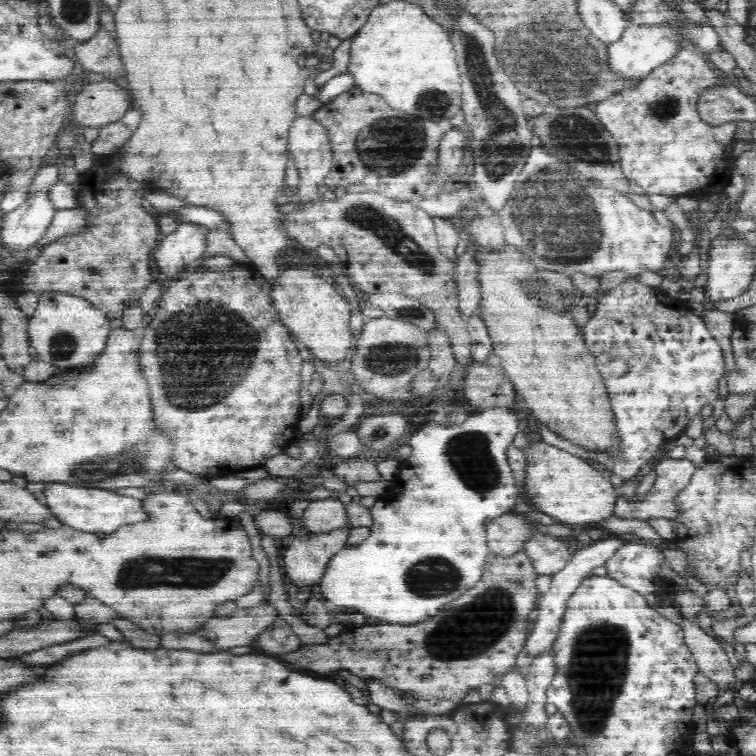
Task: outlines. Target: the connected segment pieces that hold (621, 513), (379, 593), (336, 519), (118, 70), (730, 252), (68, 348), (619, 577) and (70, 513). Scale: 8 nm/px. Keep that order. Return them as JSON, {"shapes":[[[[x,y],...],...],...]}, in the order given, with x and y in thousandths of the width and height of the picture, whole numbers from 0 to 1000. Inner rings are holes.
{"shapes":[[[[906,604],[902,607],[877,606],[865,616],[866,626],[869,627],[866,630],[866,639],[856,656],[852,657],[852,661],[843,663],[839,659],[837,663],[831,664],[820,656],[820,661],[817,661],[817,667],[815,667],[812,675],[812,685],[845,687],[852,689],[864,684],[869,684],[870,687],[893,685],[896,673],[890,669],[890,659],[913,638],[913,632],[918,627],[918,619],[918,612]]],[[[659,537],[653,540],[634,541],[631,546],[619,548],[616,556],[610,561],[599,561],[597,563],[587,563],[574,561],[573,558],[563,558],[562,563],[556,565],[545,575],[540,577],[538,586],[545,593],[540,607],[530,611],[528,615],[528,624],[517,636],[515,649],[507,656],[500,657],[497,664],[489,669],[489,681],[492,683],[491,704],[481,717],[474,720],[458,720],[442,730],[437,742],[430,747],[426,757],[423,771],[418,775],[419,782],[427,786],[427,794],[434,794],[437,799],[450,804],[450,807],[470,807],[481,812],[481,815],[495,815],[501,817],[505,824],[521,825],[548,825],[560,819],[566,819],[569,815],[577,815],[579,808],[585,808],[589,800],[601,791],[606,791],[608,786],[614,786],[616,780],[624,778],[635,762],[644,737],[649,733],[646,721],[643,720],[643,706],[640,688],[647,684],[655,684],[668,680],[673,675],[680,675],[684,667],[684,649],[677,636],[677,623],[671,610],[671,595],[677,589],[677,582],[685,574],[685,554],[683,546],[672,537]]],[[[429,659],[411,663],[407,672],[397,680],[397,685],[390,685],[385,677],[380,681],[410,705],[435,704],[444,698],[462,697],[454,669],[447,660]]],[[[135,33],[118,53],[97,56],[98,71],[106,87],[114,97],[127,95],[140,106],[168,103],[169,94],[159,77],[156,53],[148,50],[148,45],[134,36]]],[[[950,312],[942,320],[938,331],[937,361],[926,370],[931,380],[931,390],[937,399],[950,401],[955,397],[964,397],[980,392],[989,384],[997,362],[996,331],[987,324],[983,313],[960,319],[958,313]]],[[[58,384],[53,389],[45,415],[38,419],[36,440],[52,476],[78,488],[116,483],[138,460],[146,437],[144,418],[114,394],[78,384]]],[[[837,716],[828,717],[815,725],[811,735],[807,735],[802,745],[803,761],[811,770],[825,772],[847,786],[872,784],[882,778],[880,769],[872,762],[872,746],[878,741],[878,735],[872,725],[864,724],[856,717]]],[[[62,636],[56,663],[67,681],[79,692],[103,698],[103,702],[146,705],[167,693],[193,687],[193,680],[183,660],[159,656],[152,649],[135,646],[114,646],[111,642],[90,640],[82,636]]]]}

